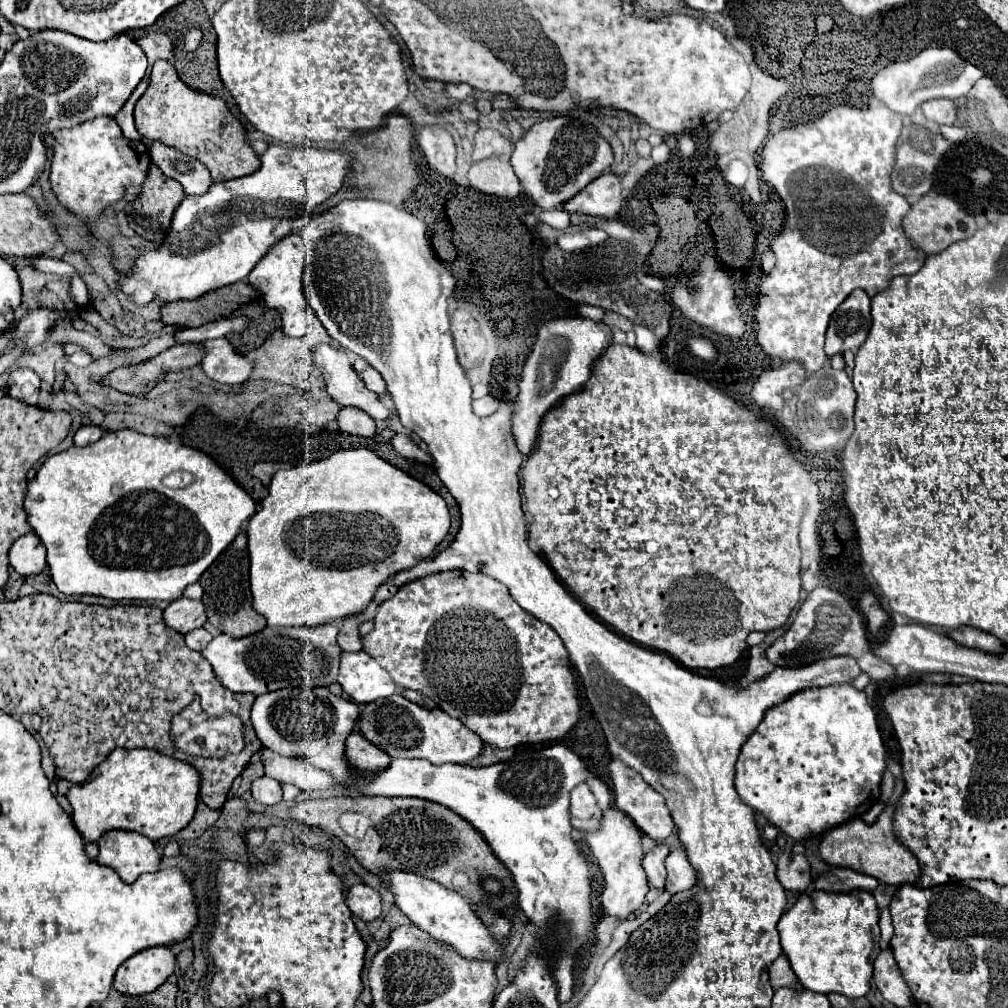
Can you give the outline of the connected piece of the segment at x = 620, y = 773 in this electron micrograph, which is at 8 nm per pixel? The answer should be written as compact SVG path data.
M620 760L610 762L610 778L612 778L612 784L614 784L614 806L618 810L626 812L646 836L650 836L656 842L664 842L672 834L674 822L672 822L672 816L670 816L670 810L664 804L662 794L658 794L650 784L646 784L642 780L642 776L636 770L622 764Z

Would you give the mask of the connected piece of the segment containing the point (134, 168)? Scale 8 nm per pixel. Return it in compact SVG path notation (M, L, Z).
M98 116L74 128L54 130L50 164L50 186L58 204L70 210L82 224L102 218L102 212L116 204L126 186L142 186L150 166L148 148L128 140L112 116Z

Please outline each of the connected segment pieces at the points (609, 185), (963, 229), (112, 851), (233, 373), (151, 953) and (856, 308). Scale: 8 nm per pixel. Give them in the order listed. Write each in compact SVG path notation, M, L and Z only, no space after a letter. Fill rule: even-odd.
M604 172L594 178L584 190L562 204L568 214L590 214L602 218L614 218L620 210L620 178L612 172Z
M928 192L918 202L912 204L910 212L902 218L902 228L904 228L904 234L910 238L910 244L916 246L916 250L934 254L948 248L952 242L970 238L976 232L976 222L974 222L974 216L964 212L964 208L958 202L954 202L950 196Z
M106 832L98 848L98 864L110 866L128 884L136 882L146 872L156 872L160 866L160 854L154 842L136 832Z
M228 338L206 340L204 348L206 356L202 360L202 368L206 376L210 376L216 382L242 384L254 370L254 362L240 354Z
M158 946L128 958L114 976L114 990L128 996L142 996L158 990L174 974L176 956L170 948Z
M854 290L832 314L826 332L826 356L844 354L862 346L872 326L870 298L864 290Z

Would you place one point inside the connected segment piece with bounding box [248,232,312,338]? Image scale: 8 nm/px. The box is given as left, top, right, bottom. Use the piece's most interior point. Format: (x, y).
(278, 275)

